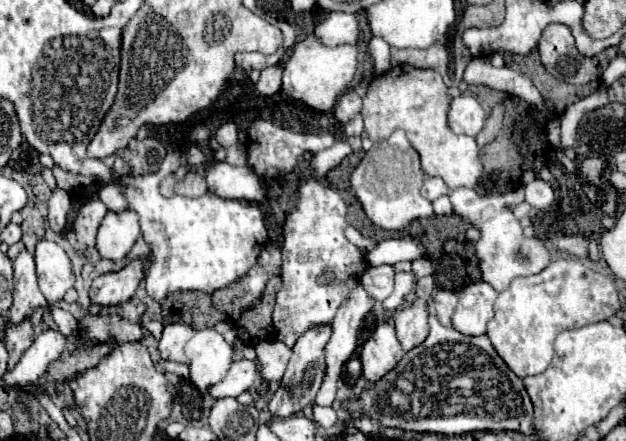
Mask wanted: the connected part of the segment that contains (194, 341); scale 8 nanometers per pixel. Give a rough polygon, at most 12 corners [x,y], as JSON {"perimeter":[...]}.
{"perimeter":[[214,328],[188,340],[190,380],[206,390],[226,376],[234,348]]}

